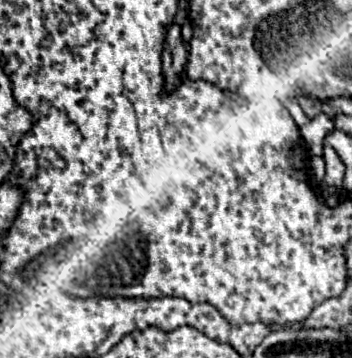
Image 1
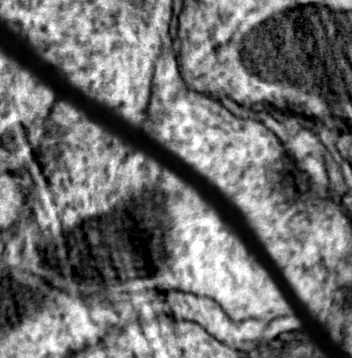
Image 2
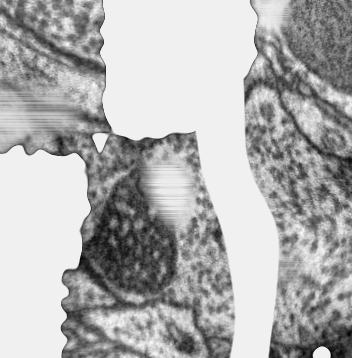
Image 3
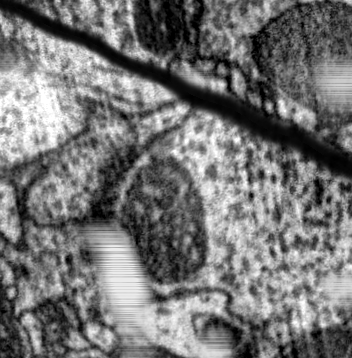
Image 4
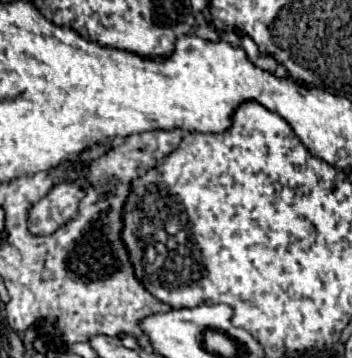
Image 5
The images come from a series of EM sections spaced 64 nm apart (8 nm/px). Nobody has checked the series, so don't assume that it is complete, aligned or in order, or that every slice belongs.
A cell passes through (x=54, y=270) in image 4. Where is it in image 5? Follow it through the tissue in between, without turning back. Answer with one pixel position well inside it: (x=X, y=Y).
(x=78, y=284)

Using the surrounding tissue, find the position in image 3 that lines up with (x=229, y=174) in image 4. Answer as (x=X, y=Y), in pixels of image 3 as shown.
(x=197, y=203)

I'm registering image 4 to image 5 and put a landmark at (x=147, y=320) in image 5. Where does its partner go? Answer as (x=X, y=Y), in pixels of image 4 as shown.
(x=150, y=314)

